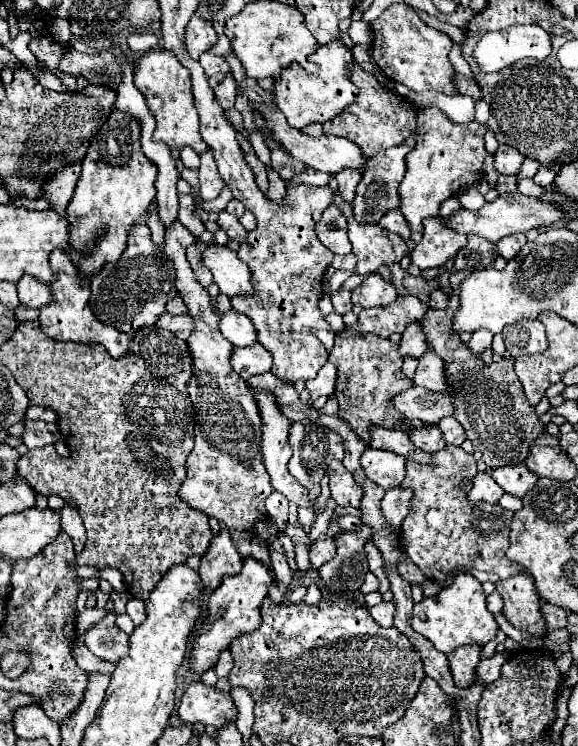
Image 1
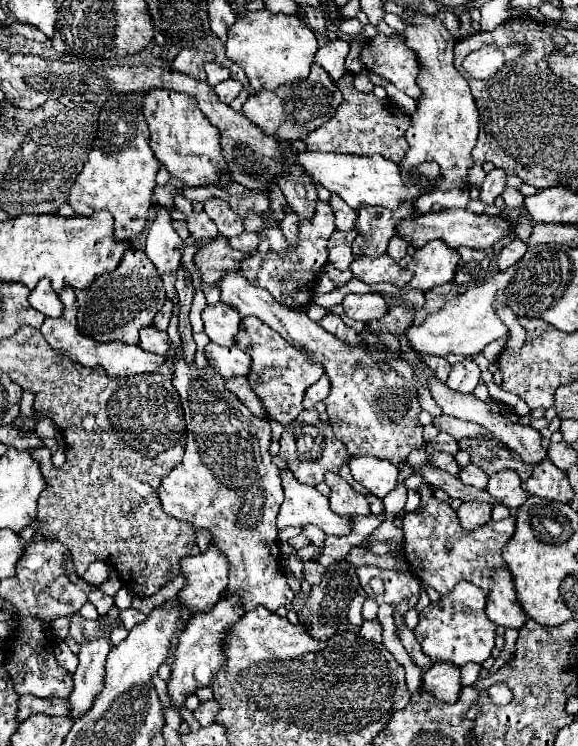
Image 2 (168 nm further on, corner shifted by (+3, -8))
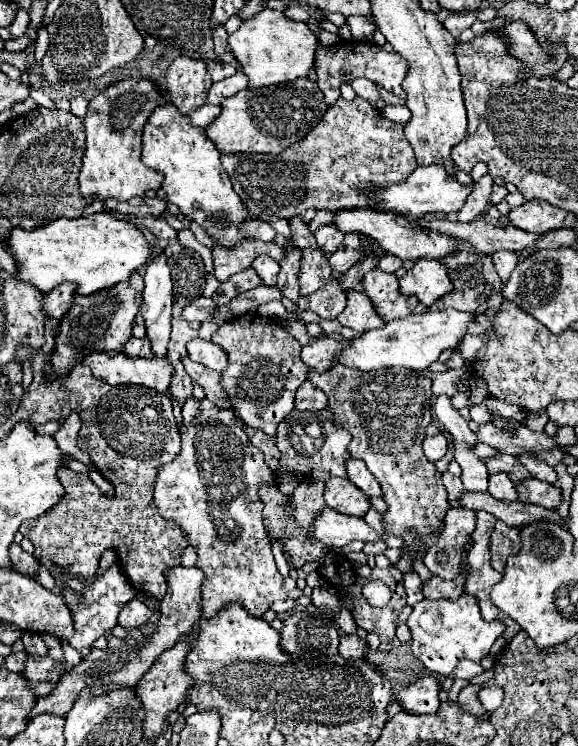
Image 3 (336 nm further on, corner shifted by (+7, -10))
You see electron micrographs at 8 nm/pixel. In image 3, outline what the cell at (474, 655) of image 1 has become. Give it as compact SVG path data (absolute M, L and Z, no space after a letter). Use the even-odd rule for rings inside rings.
M426 675L416 683L410 683L400 693L396 693L396 701L406 713L414 715L432 715L440 707L438 699L438 683L434 677Z

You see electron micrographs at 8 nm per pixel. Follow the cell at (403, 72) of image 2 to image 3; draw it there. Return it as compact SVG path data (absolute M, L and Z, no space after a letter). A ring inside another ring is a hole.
M338 41L336 45L330 45L330 47L318 45L314 69L316 69L316 75L318 75L318 87L324 93L324 101L328 103L328 107L332 107L336 103L336 99L340 97L340 85L342 83L352 83L358 77L366 77L366 79L374 81L378 87L382 87L382 89L386 89L386 91L390 91L398 97L404 97L402 81L404 81L406 71L408 71L406 59L398 53L384 51L382 47L378 47L372 41L368 41L368 43Z

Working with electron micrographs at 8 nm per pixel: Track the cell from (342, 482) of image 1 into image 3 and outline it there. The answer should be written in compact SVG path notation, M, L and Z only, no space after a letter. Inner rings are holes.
M330 477L326 481L324 499L330 509L352 517L364 517L366 511L370 509L366 493L362 493L350 479L342 477Z

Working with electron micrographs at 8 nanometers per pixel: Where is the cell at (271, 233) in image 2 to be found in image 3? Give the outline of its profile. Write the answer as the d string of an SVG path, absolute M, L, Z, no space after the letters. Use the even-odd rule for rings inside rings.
M260 255L260 257L254 259L252 267L256 269L256 273L260 273L262 285L266 285L266 287L274 287L276 285L276 275L280 271L280 265L274 259L270 259L266 255Z

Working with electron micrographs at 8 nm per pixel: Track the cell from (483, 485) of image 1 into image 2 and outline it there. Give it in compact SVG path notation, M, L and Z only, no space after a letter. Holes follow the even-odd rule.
M468 501L468 503L460 505L456 515L458 515L464 529L476 529L482 523L490 521L492 505L484 505L484 501L472 501L472 503Z

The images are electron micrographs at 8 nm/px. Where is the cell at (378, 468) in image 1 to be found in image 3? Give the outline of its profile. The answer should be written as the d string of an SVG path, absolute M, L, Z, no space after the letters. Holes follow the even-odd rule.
M348 459L346 469L348 469L348 479L368 497L382 497L380 483L376 483L376 477L368 471L368 467L360 459Z

